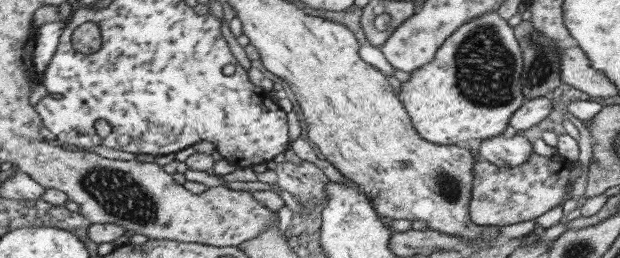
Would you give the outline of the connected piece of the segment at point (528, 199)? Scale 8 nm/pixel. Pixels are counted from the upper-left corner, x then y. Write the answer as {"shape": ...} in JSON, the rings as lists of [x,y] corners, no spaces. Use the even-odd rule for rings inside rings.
{"shape":[[[532,153],[525,163],[515,167],[499,167],[487,160],[475,161],[468,216],[480,226],[513,225],[519,221],[534,220],[561,203],[563,192],[571,185],[571,167],[573,162],[563,160],[557,153],[552,157]]]}

